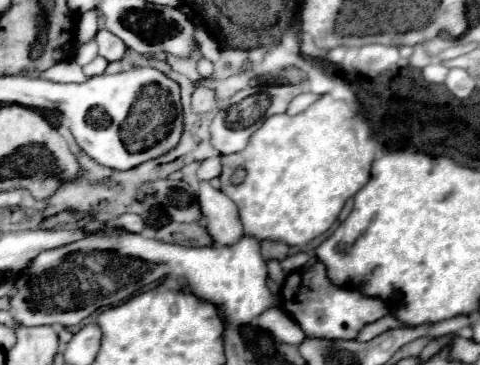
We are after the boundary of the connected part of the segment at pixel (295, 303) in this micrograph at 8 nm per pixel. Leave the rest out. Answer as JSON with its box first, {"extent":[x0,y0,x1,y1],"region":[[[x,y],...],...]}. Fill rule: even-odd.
{"extent":[281,261,389,339],"region":[[[317,261],[311,267],[307,267],[301,273],[289,273],[283,287],[281,287],[281,303],[285,307],[285,311],[297,321],[297,325],[305,331],[307,337],[323,337],[323,339],[355,339],[359,335],[359,331],[369,325],[375,323],[377,319],[389,315],[389,309],[385,305],[383,299],[379,297],[367,297],[361,289],[347,289],[347,287],[339,287],[335,285],[329,275],[327,275],[327,267]]]}

